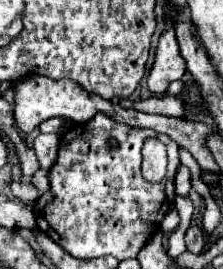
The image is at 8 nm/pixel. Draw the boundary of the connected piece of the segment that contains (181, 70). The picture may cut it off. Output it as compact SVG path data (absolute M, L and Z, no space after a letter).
M171 27L159 39L155 63L149 73L147 85L155 95L161 95L167 91L167 85L175 79L181 79L185 75L185 71L187 69L185 69L185 61L181 59L181 53L179 53L177 35L175 35L175 29Z

